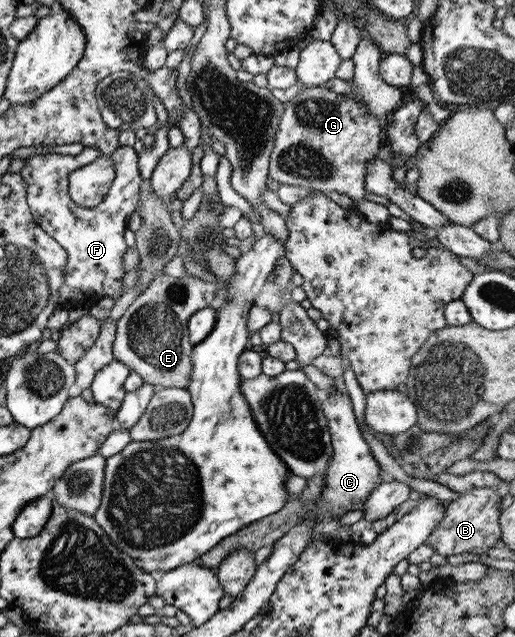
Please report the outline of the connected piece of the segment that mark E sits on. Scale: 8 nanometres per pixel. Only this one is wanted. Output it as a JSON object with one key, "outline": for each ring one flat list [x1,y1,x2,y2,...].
{"outline":[[158,274,116,321,111,350,113,359,123,363,130,372,137,373,144,384,186,390,192,369,192,345,186,324,194,312,212,304,219,287,221,283,218,280,203,281,190,275,174,278]]}

